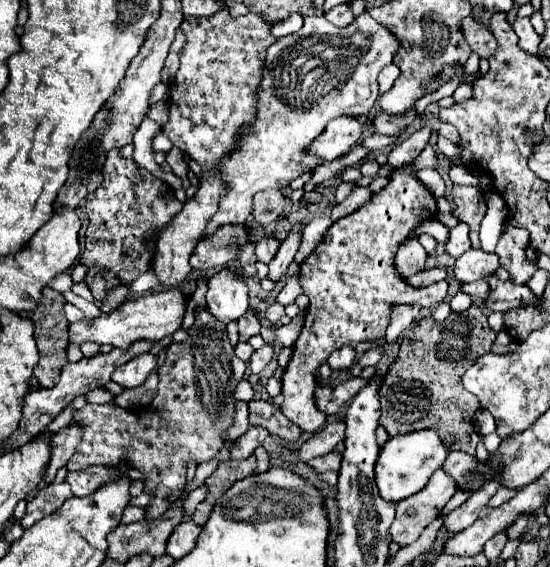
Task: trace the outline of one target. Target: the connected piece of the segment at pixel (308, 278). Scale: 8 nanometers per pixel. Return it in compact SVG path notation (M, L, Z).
M430 145L424 147L412 165L398 169L390 177L388 187L374 193L364 207L336 221L326 231L320 245L302 263L300 283L304 293L310 297L310 307L306 309L304 327L294 345L294 357L282 377L284 403L280 405L280 411L304 433L316 433L326 423L326 415L314 405L314 389L318 387L314 375L332 351L342 345L356 347L362 341L382 339L390 323L392 303L410 303L430 309L446 299L446 281L416 289L410 287L394 269L398 247L408 239L418 223L434 219L436 215L432 193L414 175L424 167L438 169L436 151Z

